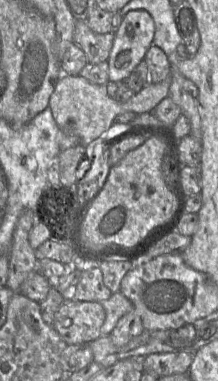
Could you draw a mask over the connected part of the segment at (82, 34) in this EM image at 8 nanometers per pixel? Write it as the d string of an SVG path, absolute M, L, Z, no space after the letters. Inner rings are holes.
M76 20L73 42L85 53L88 63L107 61L114 40L114 33L96 33L84 20Z

